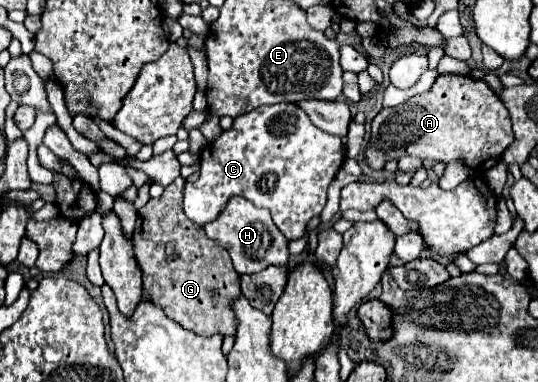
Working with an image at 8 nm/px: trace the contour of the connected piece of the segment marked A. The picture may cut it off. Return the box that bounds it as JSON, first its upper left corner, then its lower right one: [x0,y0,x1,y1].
[365,74,515,172]

